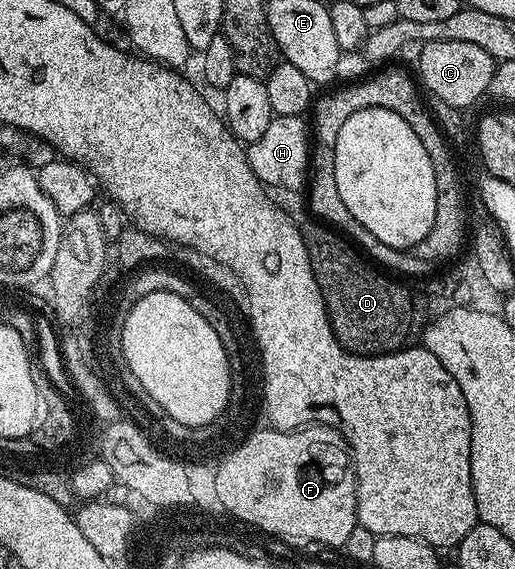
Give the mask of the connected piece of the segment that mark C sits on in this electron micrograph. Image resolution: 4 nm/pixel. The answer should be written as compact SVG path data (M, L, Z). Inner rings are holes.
M438 40L423 43L418 78L429 95L444 100L446 104L467 108L488 94L488 85L497 65L490 52L477 48L475 44L465 44L462 40Z

